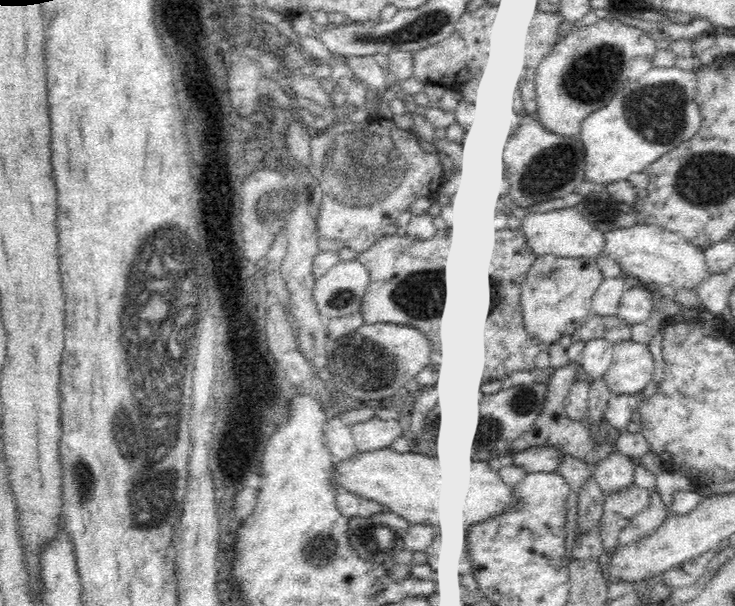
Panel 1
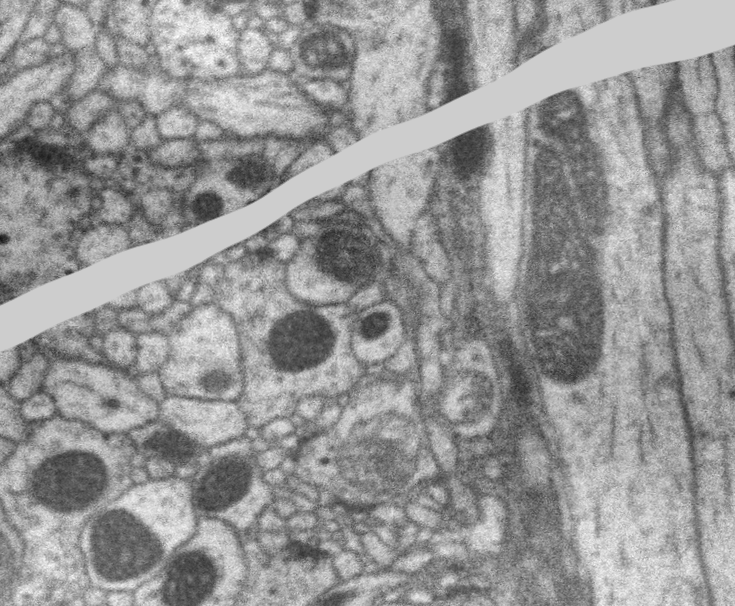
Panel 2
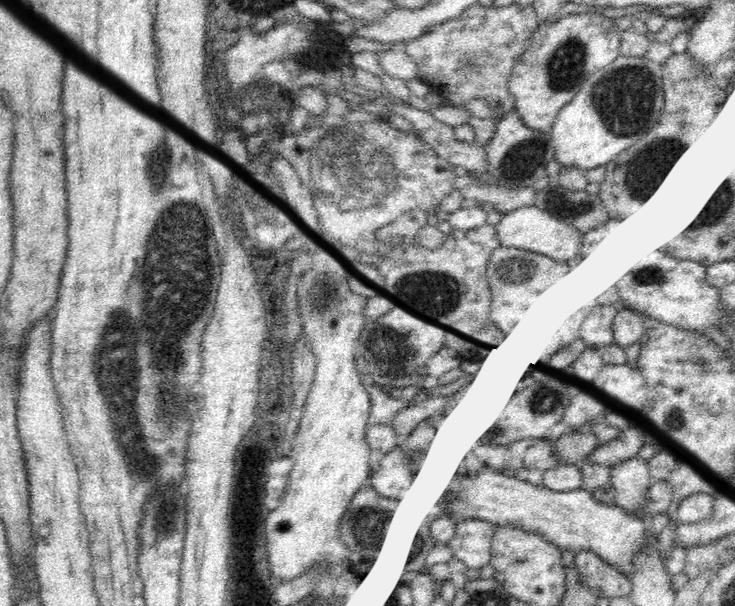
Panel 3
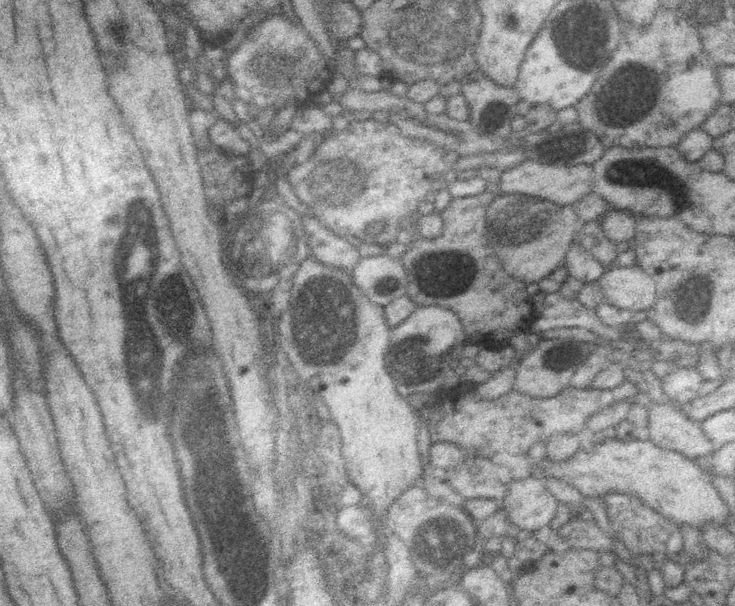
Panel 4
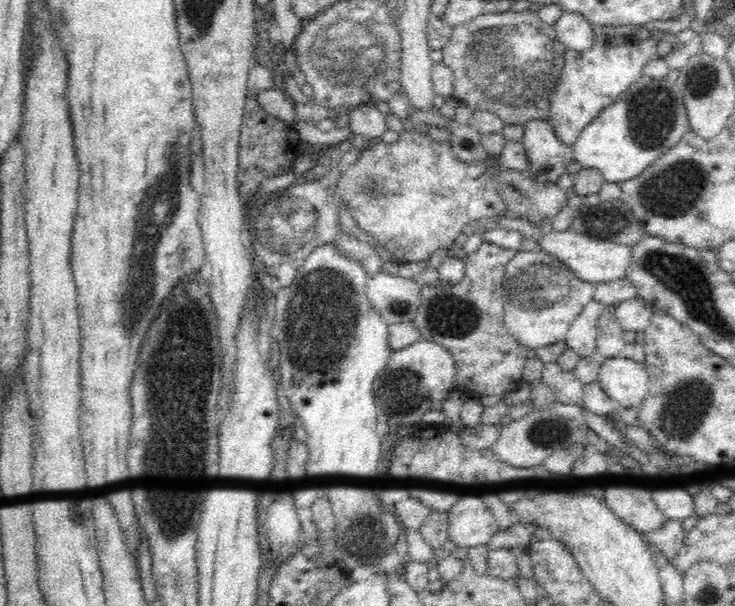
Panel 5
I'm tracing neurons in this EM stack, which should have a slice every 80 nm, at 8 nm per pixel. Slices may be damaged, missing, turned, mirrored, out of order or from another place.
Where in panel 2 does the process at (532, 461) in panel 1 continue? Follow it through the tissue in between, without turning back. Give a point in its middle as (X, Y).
(174, 153)

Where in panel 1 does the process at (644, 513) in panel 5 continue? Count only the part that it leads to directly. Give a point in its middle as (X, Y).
(616, 474)

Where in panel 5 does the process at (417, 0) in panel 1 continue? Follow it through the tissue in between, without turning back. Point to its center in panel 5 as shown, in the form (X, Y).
(462, 9)

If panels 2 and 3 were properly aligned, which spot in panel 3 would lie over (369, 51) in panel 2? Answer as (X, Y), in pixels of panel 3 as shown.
(334, 521)

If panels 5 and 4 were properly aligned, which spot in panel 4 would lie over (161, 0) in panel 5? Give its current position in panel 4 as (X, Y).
(82, 66)

